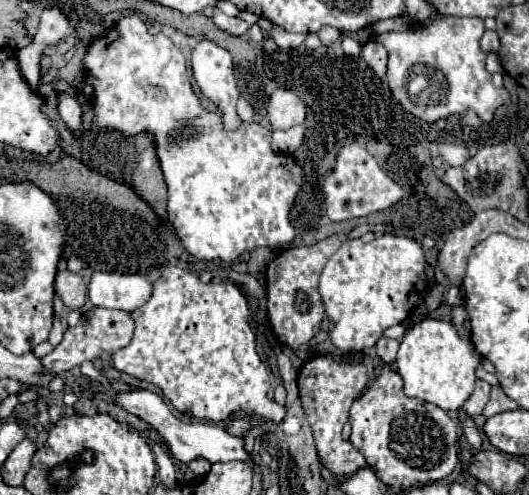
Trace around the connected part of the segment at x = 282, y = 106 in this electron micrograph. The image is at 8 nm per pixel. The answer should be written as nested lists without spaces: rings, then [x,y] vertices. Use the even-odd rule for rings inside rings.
[[[278,89],[268,97],[266,103],[268,121],[272,129],[290,129],[294,125],[302,125],[306,119],[306,105],[304,101],[288,89]]]

